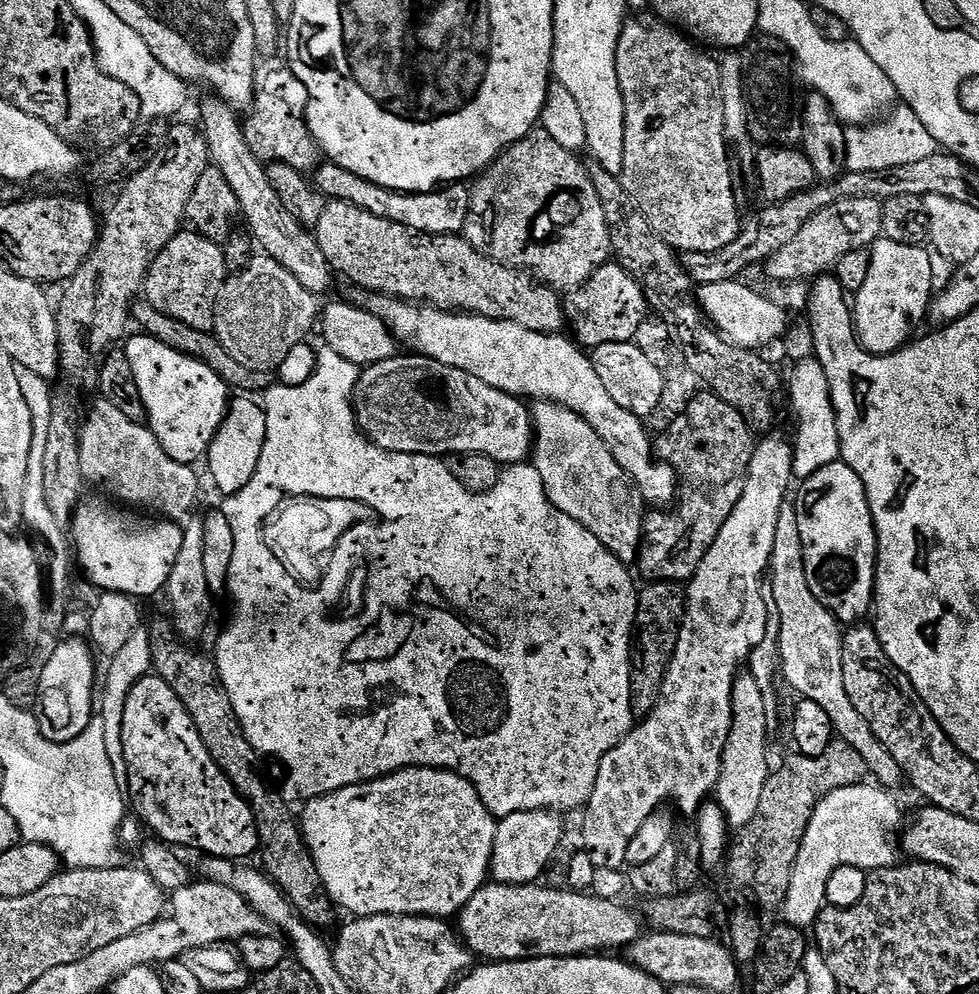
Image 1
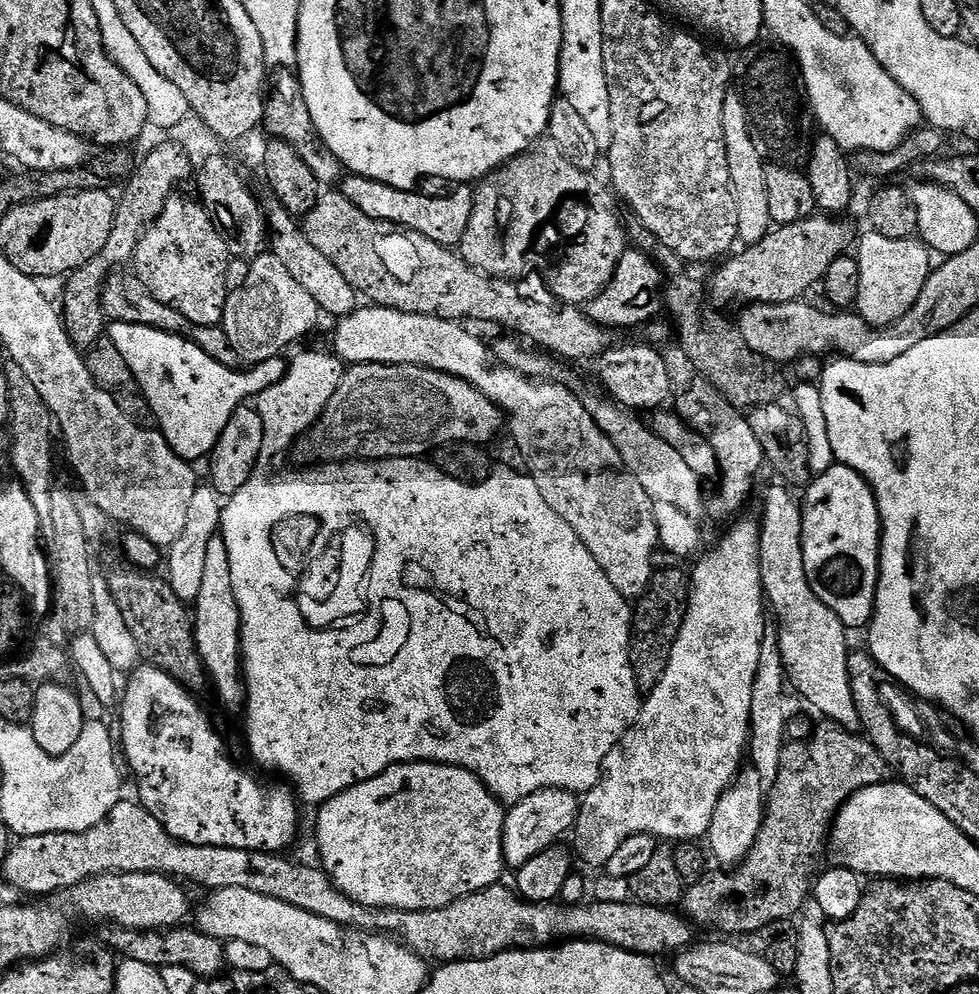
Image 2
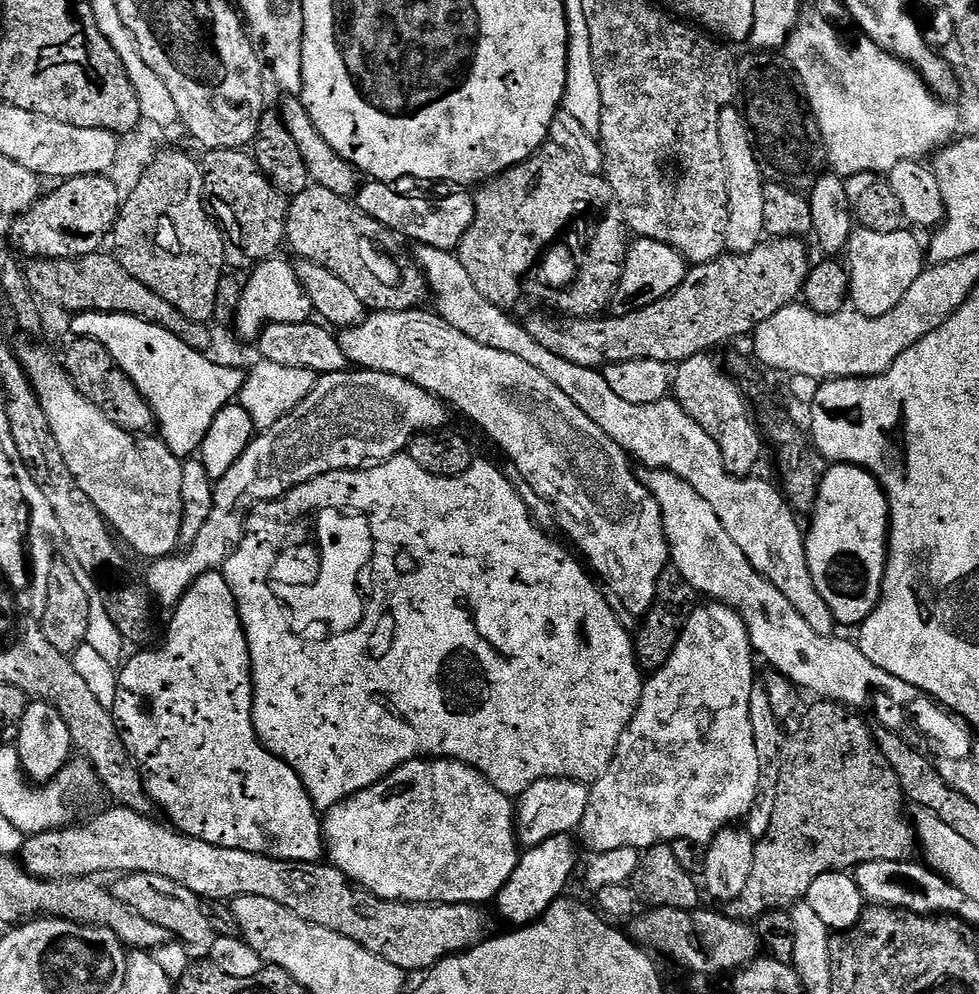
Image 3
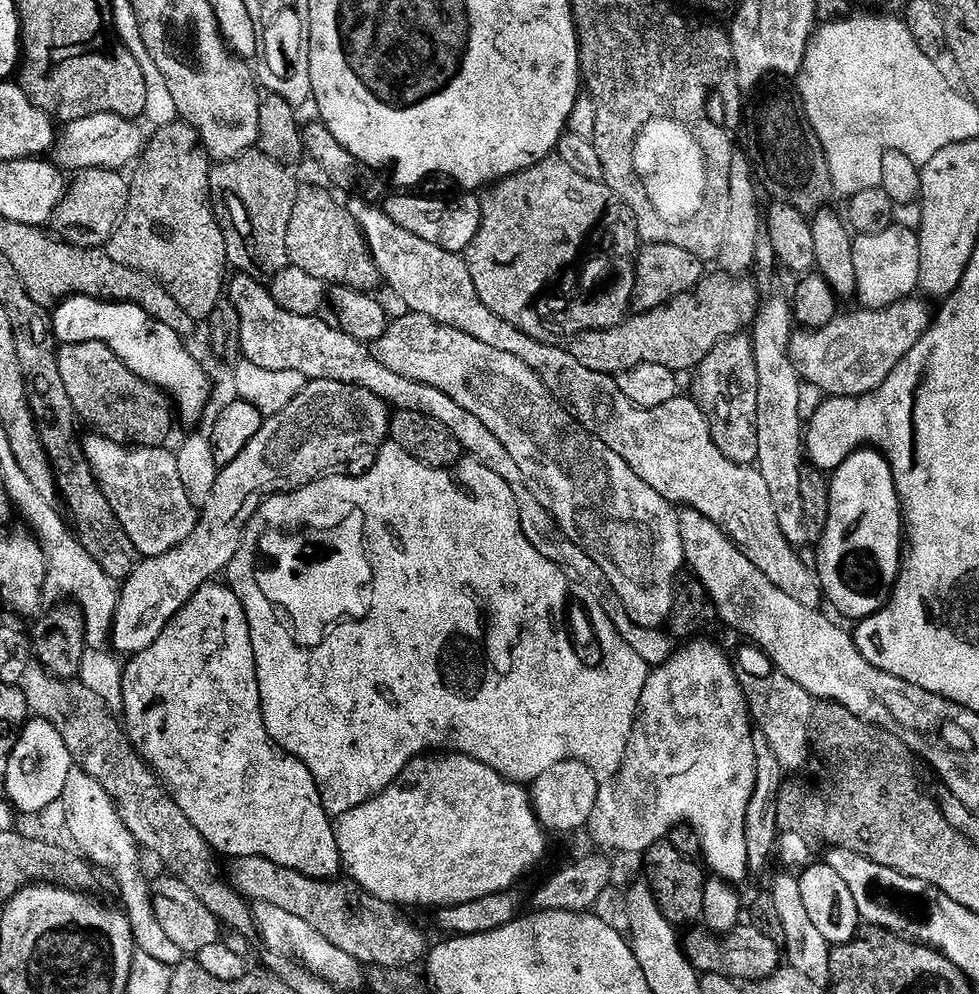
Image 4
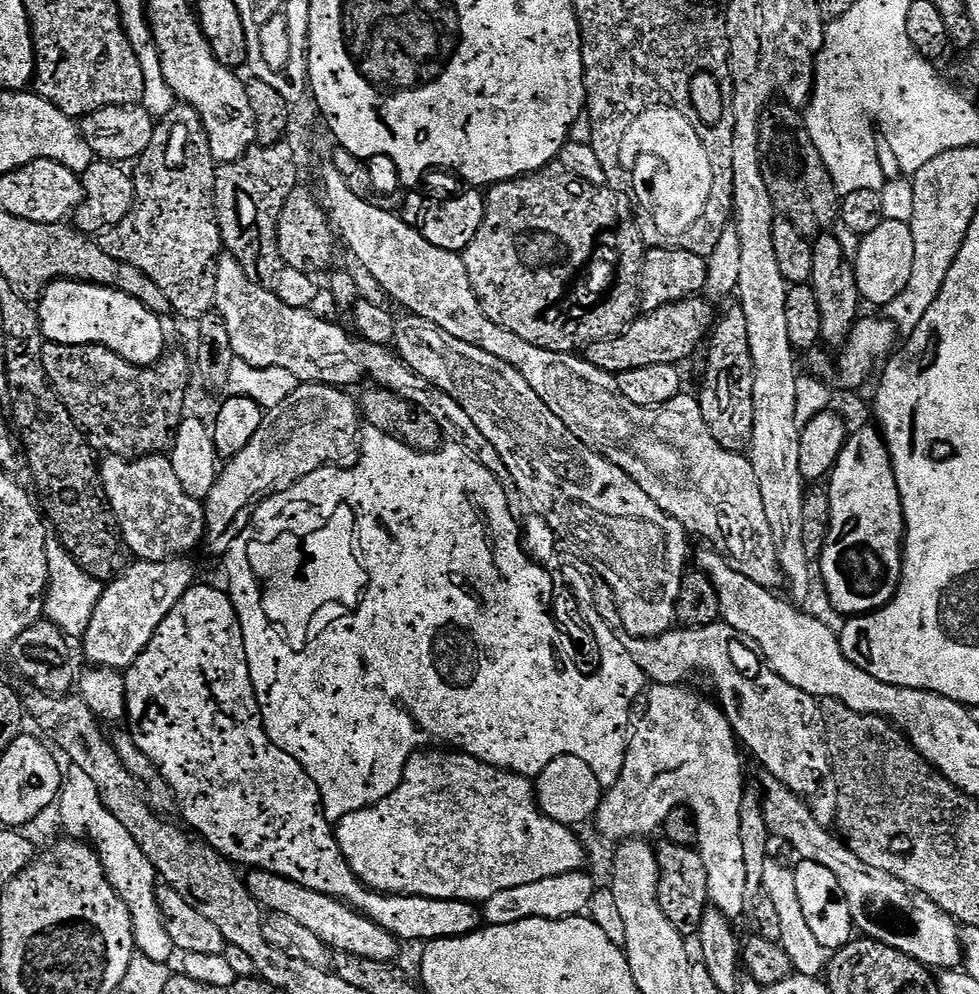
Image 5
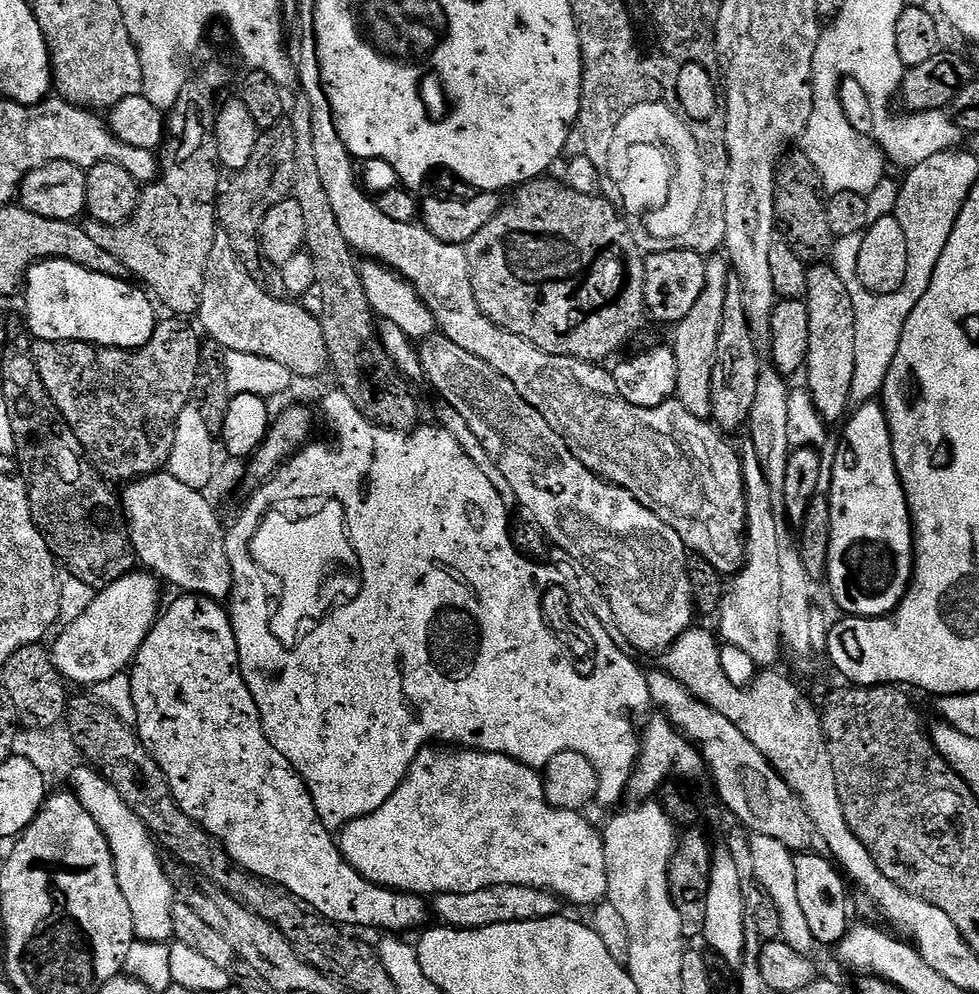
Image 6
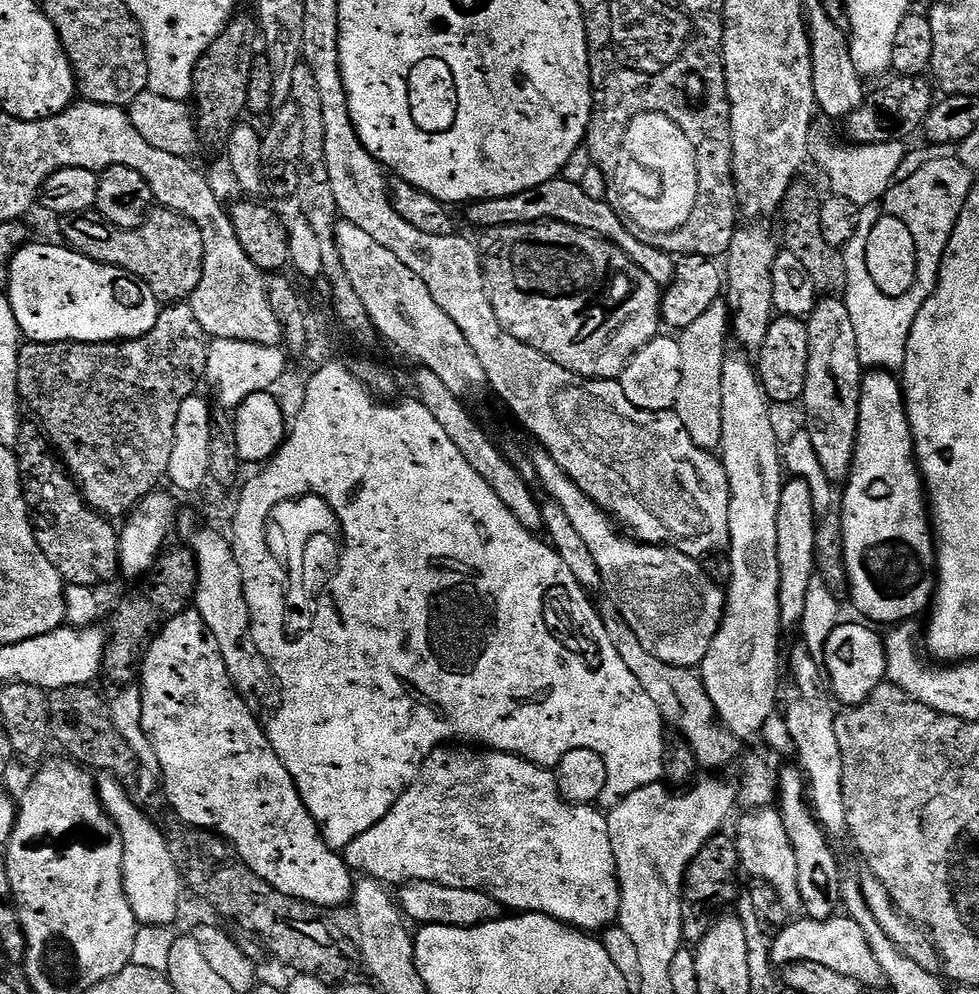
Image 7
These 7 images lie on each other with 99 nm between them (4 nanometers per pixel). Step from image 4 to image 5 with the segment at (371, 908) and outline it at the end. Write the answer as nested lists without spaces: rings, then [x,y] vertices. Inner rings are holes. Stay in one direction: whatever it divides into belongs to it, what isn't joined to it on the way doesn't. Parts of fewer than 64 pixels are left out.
[[[254,868],[247,874],[248,893],[260,903],[261,909],[291,918],[298,922],[298,926],[306,926],[306,930],[310,930],[310,934],[327,944],[329,949],[336,951],[337,948],[337,953],[345,956],[361,956],[385,962],[392,962],[399,954],[402,948],[401,941],[344,901],[326,894],[318,894],[318,890],[310,890],[290,878],[268,872],[265,868]]]

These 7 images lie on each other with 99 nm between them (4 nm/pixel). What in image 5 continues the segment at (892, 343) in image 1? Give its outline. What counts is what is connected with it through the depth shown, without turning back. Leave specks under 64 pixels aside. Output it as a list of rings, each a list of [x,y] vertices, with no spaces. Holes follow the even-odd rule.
[[[883,220],[878,230],[870,230],[870,234],[860,237],[860,245],[854,259],[856,281],[860,291],[860,299],[865,305],[888,305],[902,294],[911,280],[914,263],[914,239],[909,223]]]

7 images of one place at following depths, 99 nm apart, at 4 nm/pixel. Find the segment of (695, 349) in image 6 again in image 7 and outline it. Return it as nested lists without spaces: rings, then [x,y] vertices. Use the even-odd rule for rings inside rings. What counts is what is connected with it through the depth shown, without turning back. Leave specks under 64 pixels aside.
[[[716,300],[702,318],[686,326],[678,336],[682,350],[682,382],[678,382],[675,412],[686,426],[686,434],[699,448],[719,449],[722,438],[722,366],[726,349],[724,342],[730,338],[730,313],[728,301]]]

